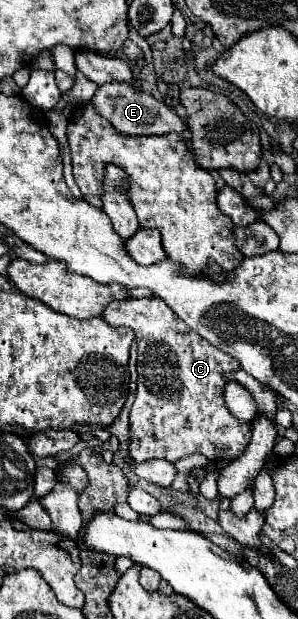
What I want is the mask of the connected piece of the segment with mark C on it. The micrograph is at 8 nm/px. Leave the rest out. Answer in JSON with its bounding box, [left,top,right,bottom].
[102,298,250,462]

